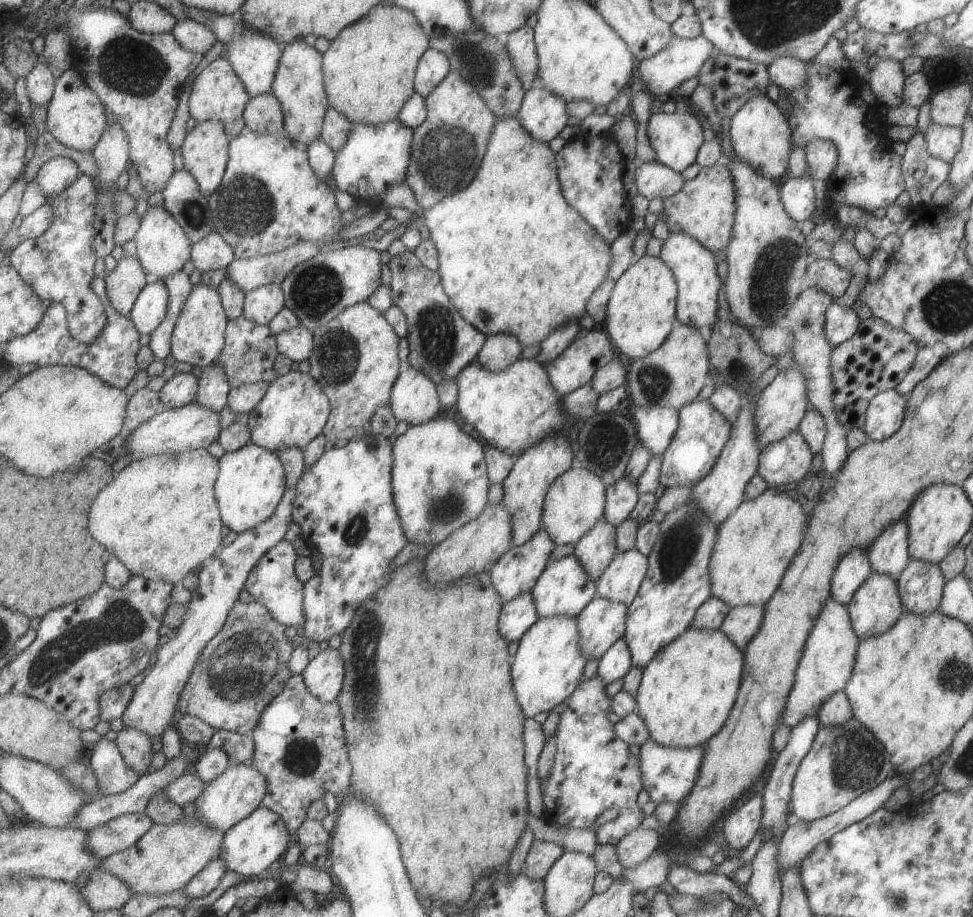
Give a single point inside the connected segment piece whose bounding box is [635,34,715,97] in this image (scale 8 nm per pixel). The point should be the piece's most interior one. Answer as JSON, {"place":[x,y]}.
{"place":[663,72]}

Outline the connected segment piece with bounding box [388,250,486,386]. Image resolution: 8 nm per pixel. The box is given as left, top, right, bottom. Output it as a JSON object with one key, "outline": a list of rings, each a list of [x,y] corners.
{"outline":[[[412,251],[391,257],[388,267],[393,305],[406,318],[409,349],[406,364],[422,372],[436,386],[454,381],[458,372],[477,356],[486,336],[461,318],[443,290],[438,271],[425,268]]]}

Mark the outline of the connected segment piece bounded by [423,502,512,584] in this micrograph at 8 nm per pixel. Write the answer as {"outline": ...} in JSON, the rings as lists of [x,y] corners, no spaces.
{"outline":[[[504,504],[485,505],[477,519],[465,523],[454,530],[447,538],[428,548],[425,562],[425,578],[431,584],[453,582],[465,575],[479,574],[488,570],[497,559],[510,549],[511,545],[510,514]]]}

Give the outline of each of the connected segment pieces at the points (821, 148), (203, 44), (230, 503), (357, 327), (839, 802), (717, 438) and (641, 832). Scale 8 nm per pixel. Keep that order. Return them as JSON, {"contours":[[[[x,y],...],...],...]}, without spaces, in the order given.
{"contours":[[[[813,139],[803,149],[808,176],[812,180],[819,179],[828,183],[837,162],[837,149],[833,142],[827,139]]],[[[191,18],[178,21],[176,28],[172,30],[177,40],[190,51],[204,55],[216,41],[215,35],[208,26],[195,22]]],[[[251,442],[239,450],[223,453],[215,482],[216,501],[220,503],[221,522],[237,534],[266,521],[276,509],[286,489],[284,468],[275,451]]],[[[367,301],[353,303],[325,326],[319,326],[317,330],[311,332],[313,348],[309,356],[311,370],[308,373],[321,387],[330,404],[330,413],[322,430],[325,440],[335,442],[343,438],[349,442],[367,435],[389,438],[396,424],[390,407],[390,390],[402,366],[398,359],[400,338],[385,320],[384,314],[375,310]]],[[[849,718],[844,725],[832,727],[820,725],[812,745],[801,759],[794,774],[789,804],[790,812],[793,812],[798,820],[805,822],[820,819],[843,808],[862,792],[876,787],[889,776],[891,770],[894,770],[893,765],[886,750],[882,748],[882,744],[877,742],[876,738],[856,718]]],[[[705,399],[683,405],[677,410],[677,414],[678,427],[661,456],[658,478],[661,490],[678,486],[691,489],[696,482],[709,474],[730,435],[730,424]]],[[[637,827],[616,844],[616,853],[625,869],[639,865],[660,846],[661,838],[656,830]]]]}

